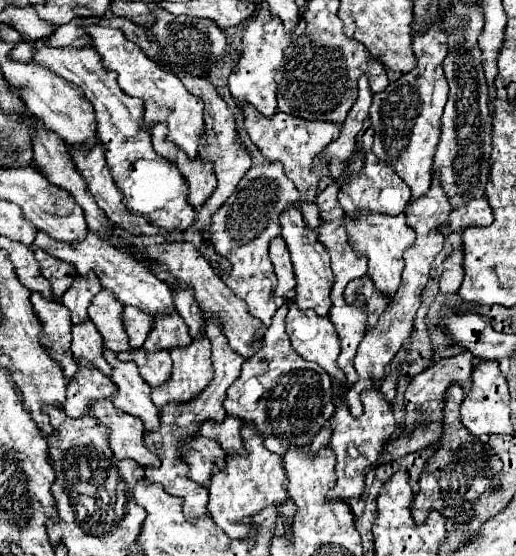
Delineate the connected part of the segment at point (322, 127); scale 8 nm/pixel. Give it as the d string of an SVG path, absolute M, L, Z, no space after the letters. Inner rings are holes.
M247 108L247 112L243 112L243 118L245 118L245 130L247 130L251 142L269 160L279 160L285 166L287 178L295 184L295 188L301 194L299 208L303 212L305 224L309 228L317 228L321 224L321 218L319 218L319 210L315 204L315 196L317 196L317 182L321 178L321 172L311 172L311 162L333 138L339 136L341 124L323 122L323 120L305 120L305 118L285 114L285 112L277 112L273 118L259 118L257 120L255 108ZM257 136L259 136L259 140L257 140Z

